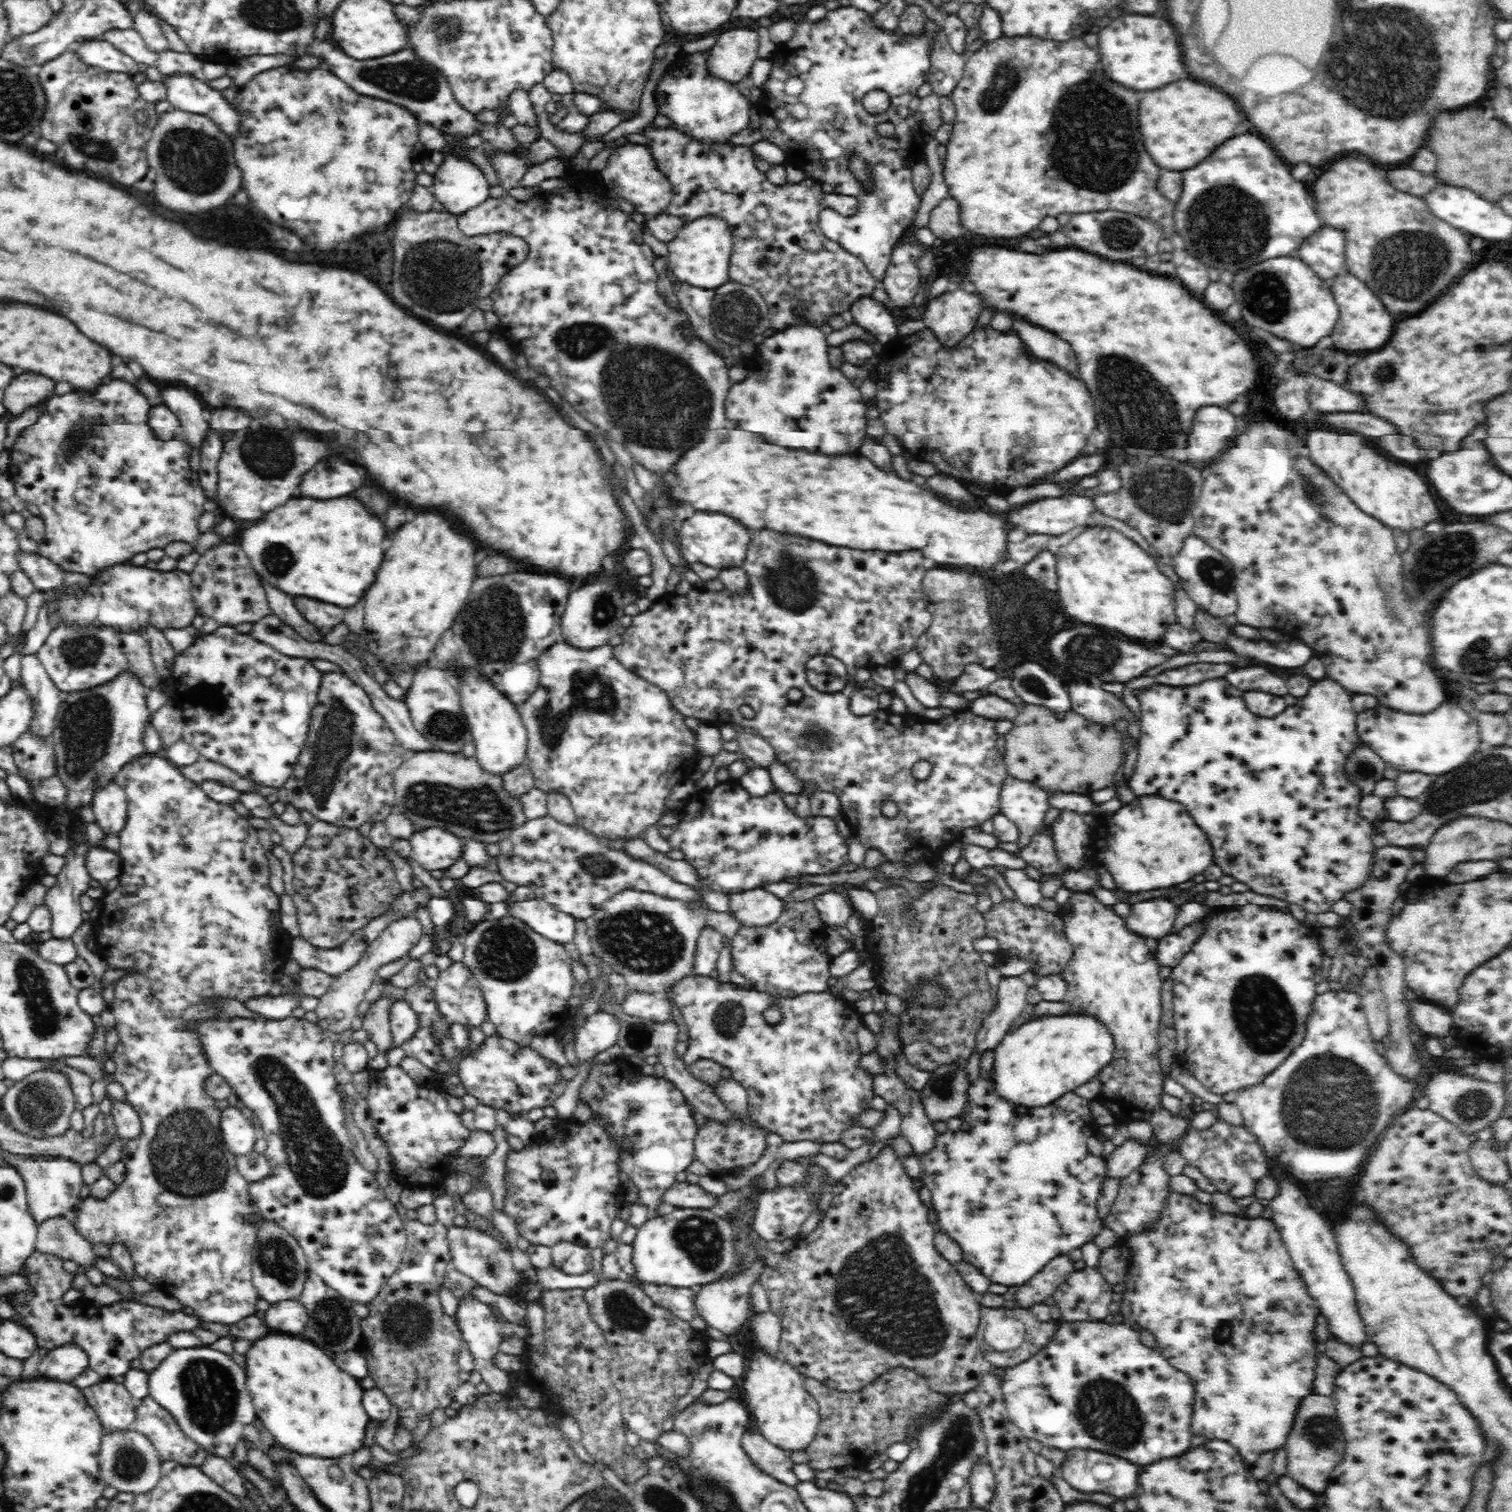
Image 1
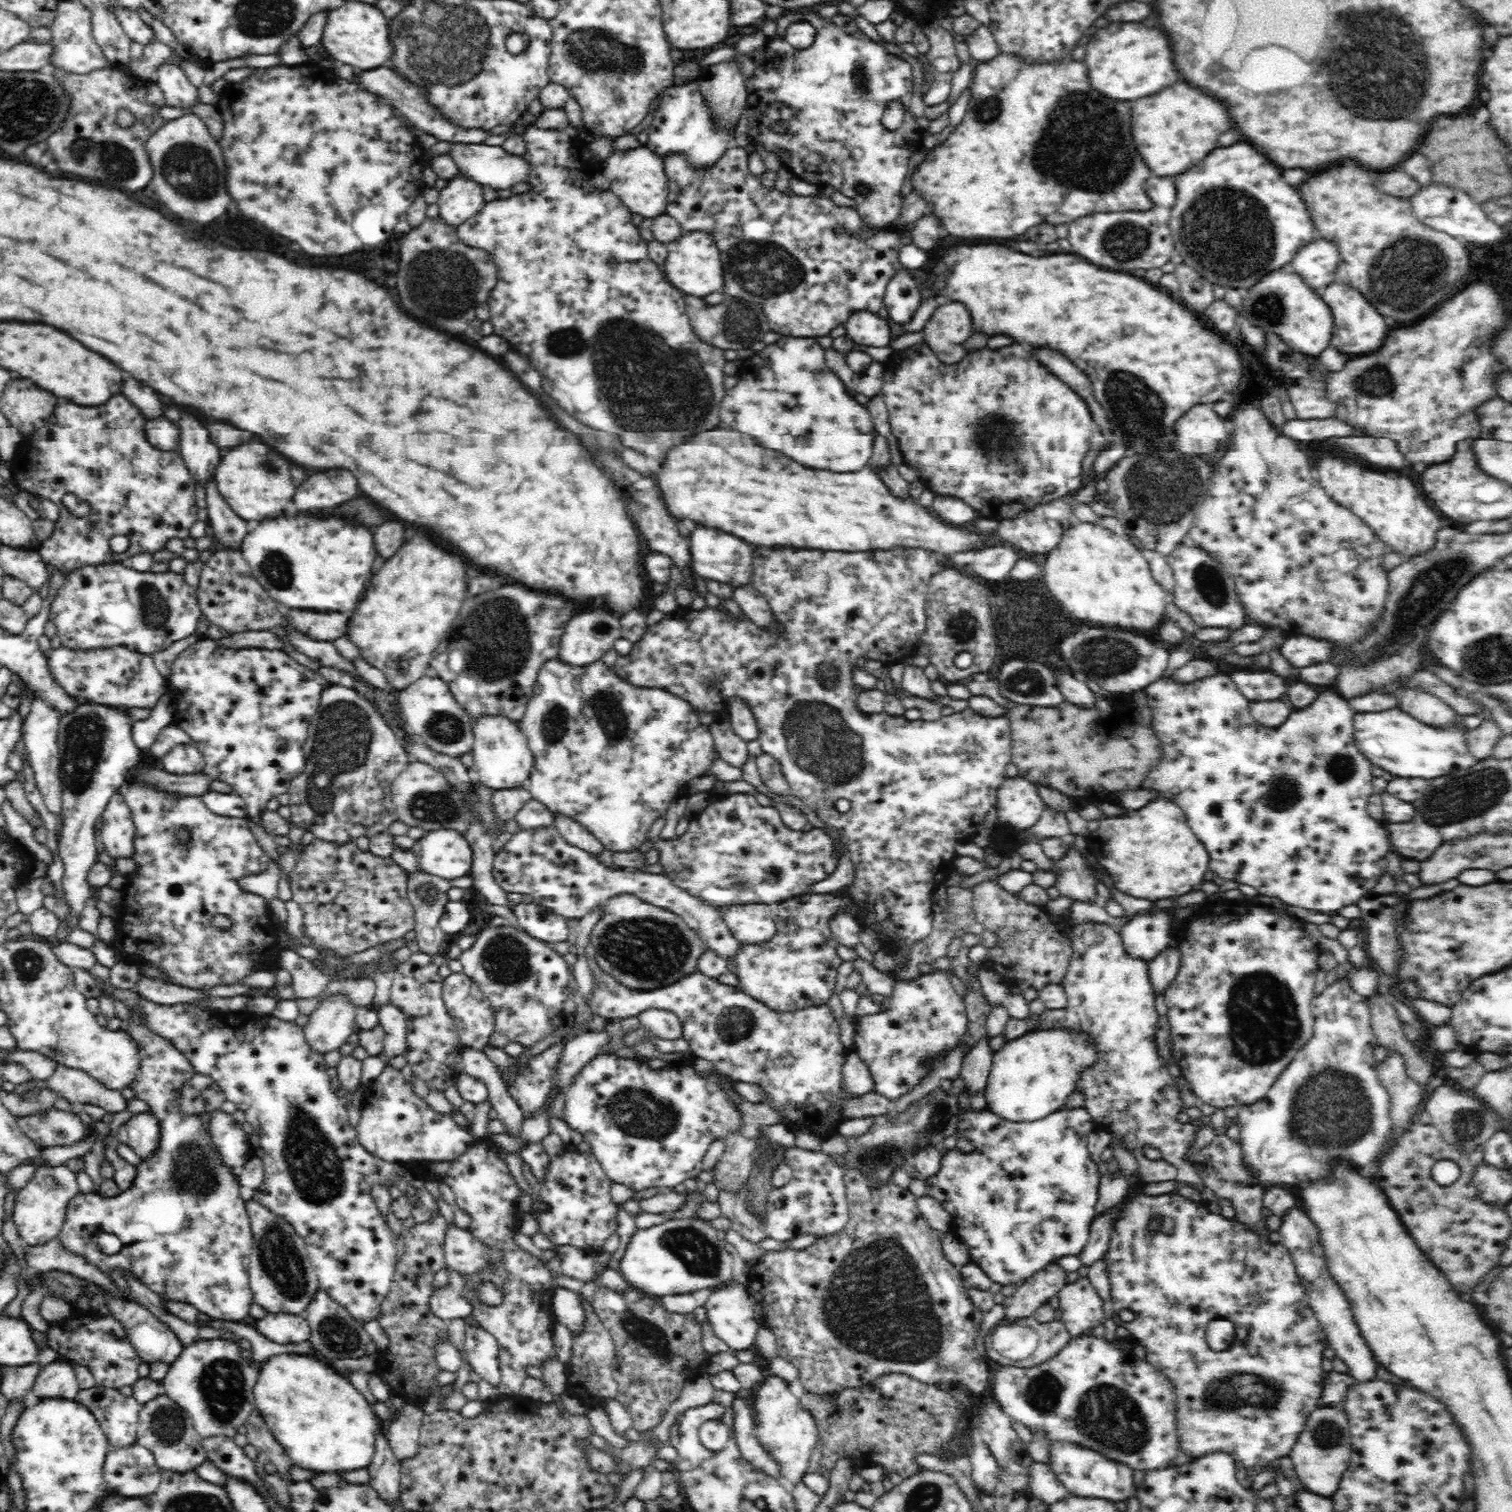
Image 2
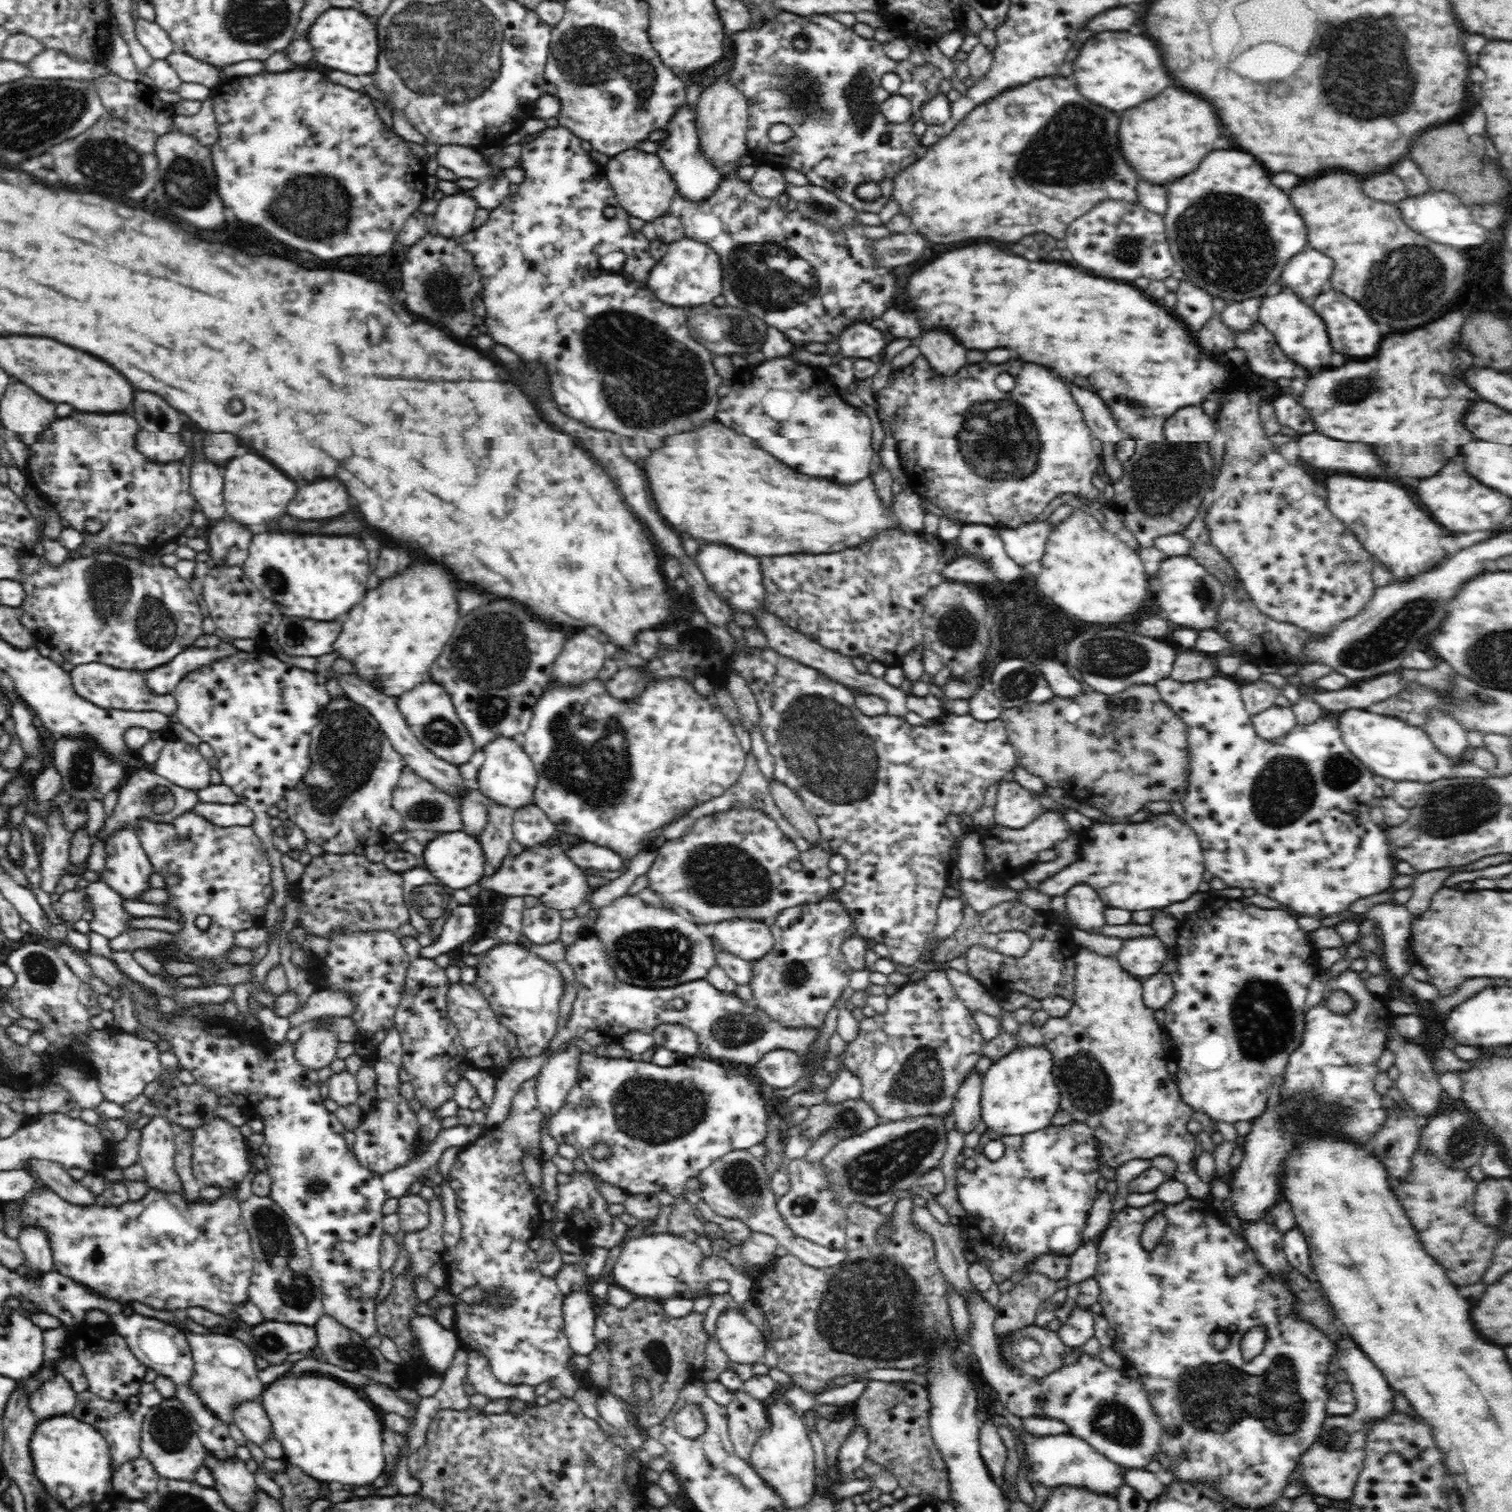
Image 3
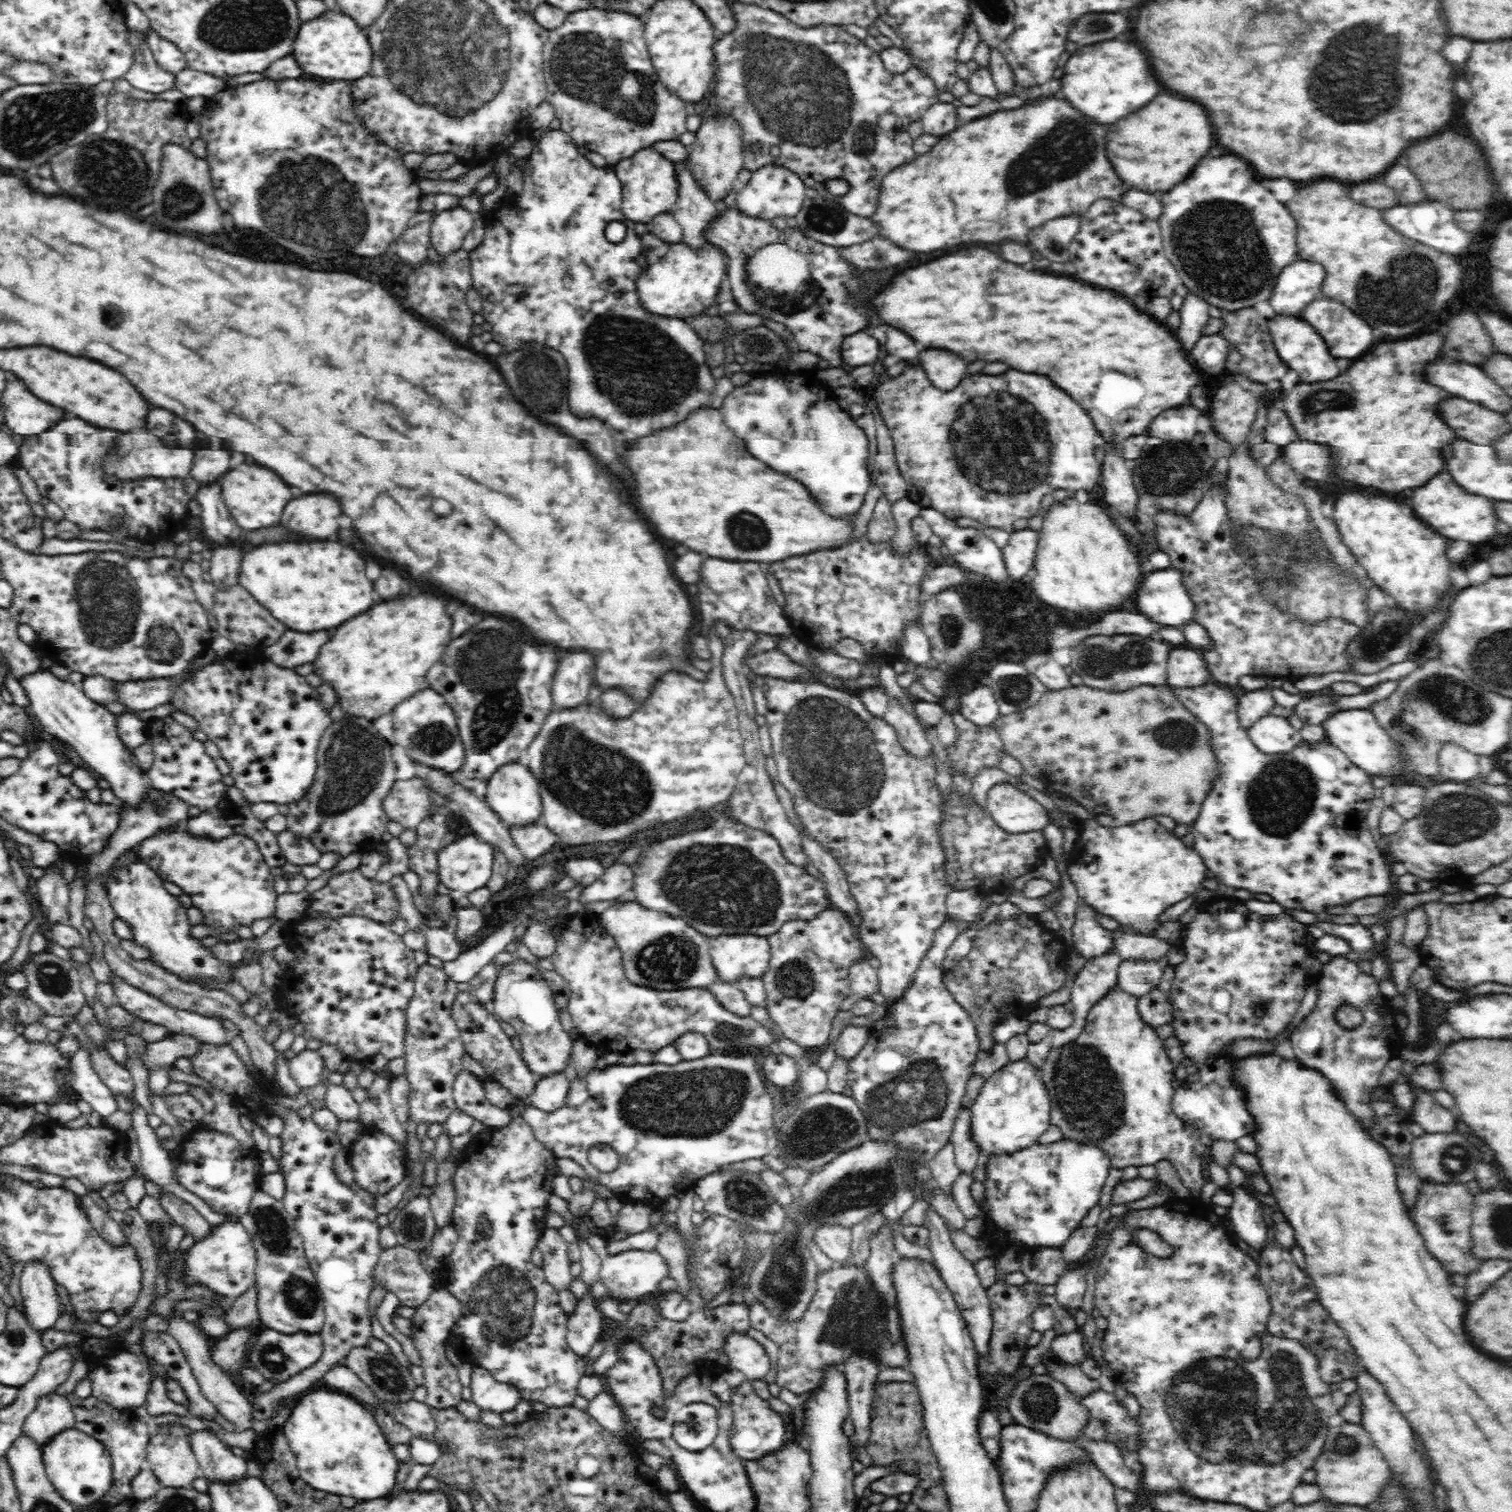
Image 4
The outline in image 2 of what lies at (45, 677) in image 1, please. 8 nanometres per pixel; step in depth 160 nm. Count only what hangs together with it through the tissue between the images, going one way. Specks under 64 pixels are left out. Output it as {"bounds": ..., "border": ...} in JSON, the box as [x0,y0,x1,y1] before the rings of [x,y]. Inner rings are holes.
{"bounds":[21,695,62,817],"border":[[[33,695],[30,710],[28,710],[28,714],[23,720],[23,733],[21,736],[22,742],[24,742],[24,746],[26,746],[28,751],[28,760],[34,771],[36,785],[42,794],[44,804],[48,811],[59,817],[62,812],[62,788],[58,775],[60,763],[58,740],[60,717],[60,711],[50,701],[46,701],[42,695]]]}

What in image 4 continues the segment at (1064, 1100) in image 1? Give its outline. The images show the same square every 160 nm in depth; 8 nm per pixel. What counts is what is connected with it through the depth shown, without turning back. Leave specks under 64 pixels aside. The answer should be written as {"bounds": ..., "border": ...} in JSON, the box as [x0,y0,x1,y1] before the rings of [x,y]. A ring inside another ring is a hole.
{"bounds":[976,1137,1111,1250],"border":[[[1062,1137],[1050,1144],[1036,1141],[1026,1148],[1011,1153],[994,1153],[987,1158],[984,1168],[984,1198],[976,1200],[977,1208],[990,1218],[992,1226],[998,1226],[1004,1232],[1010,1246],[1026,1244],[1026,1250],[1036,1246],[1050,1249],[1064,1247],[1070,1236],[1081,1226],[1084,1216],[1098,1205],[1100,1192],[1111,1168],[1108,1155],[1099,1146],[1072,1137]]]}

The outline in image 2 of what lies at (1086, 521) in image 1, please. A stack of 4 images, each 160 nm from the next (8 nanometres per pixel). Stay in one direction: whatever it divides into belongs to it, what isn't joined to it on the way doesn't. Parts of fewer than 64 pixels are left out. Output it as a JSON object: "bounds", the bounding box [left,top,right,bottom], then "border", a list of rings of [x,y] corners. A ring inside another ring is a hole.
{"bounds":[998,498,1075,556],"border":[[[1057,498],[1045,503],[1038,503],[1020,512],[1016,518],[1000,518],[998,520],[998,532],[1004,540],[1014,544],[1014,548],[1020,549],[1025,556],[1047,554],[1059,546],[1060,540],[1067,534],[1068,528],[1075,523],[1073,520],[1074,506],[1067,498]]]}

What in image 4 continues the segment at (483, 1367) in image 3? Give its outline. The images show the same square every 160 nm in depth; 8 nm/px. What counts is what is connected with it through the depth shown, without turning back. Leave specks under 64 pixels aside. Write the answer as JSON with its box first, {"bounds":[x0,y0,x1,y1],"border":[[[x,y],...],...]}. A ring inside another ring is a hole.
{"bounds":[470,1365,521,1414],"border":[[[472,1365],[470,1372],[471,1399],[482,1410],[497,1414],[513,1410],[520,1402],[521,1392],[515,1385],[497,1381],[488,1369]]]}

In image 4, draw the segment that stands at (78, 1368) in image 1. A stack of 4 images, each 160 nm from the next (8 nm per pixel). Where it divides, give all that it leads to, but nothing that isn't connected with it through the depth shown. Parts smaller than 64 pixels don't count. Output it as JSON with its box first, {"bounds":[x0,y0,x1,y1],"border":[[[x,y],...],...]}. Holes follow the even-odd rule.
{"bounds":[23,1392,75,1446],"border":[[[58,1392],[44,1395],[35,1410],[24,1421],[23,1430],[42,1446],[58,1431],[75,1426],[75,1414],[70,1397]]]}

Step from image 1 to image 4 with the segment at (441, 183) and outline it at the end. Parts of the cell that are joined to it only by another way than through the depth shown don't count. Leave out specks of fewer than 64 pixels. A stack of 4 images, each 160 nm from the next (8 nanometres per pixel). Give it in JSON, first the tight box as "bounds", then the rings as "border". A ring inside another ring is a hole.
{"bounds":[430,205,474,256],"border":[[[461,205],[442,210],[431,220],[430,243],[440,256],[462,246],[464,237],[471,231],[474,214]]]}

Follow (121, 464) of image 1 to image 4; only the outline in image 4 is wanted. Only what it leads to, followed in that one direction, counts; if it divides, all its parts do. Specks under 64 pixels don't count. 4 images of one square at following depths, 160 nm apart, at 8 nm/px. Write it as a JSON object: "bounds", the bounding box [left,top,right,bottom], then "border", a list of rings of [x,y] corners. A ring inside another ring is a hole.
{"bounds":[17,418,194,544],"border":[[[80,418],[60,420],[40,435],[24,439],[17,457],[32,477],[38,491],[46,494],[83,531],[108,531],[116,528],[127,536],[150,544],[168,543],[185,527],[188,504],[194,500],[186,492],[182,477],[142,477],[120,480],[104,471],[104,458],[115,450],[124,432],[98,428]]]}

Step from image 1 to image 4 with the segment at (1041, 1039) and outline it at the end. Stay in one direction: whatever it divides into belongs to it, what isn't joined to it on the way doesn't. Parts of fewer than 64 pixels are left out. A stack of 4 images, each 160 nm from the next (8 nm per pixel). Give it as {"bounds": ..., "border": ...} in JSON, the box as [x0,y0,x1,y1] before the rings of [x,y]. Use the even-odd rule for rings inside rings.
{"bounds":[972,1057,1051,1156],"border":[[[1026,1057],[1008,1061],[985,1081],[972,1104],[972,1135],[985,1156],[1011,1153],[1036,1142],[1050,1124],[1051,1098],[1041,1068]]]}

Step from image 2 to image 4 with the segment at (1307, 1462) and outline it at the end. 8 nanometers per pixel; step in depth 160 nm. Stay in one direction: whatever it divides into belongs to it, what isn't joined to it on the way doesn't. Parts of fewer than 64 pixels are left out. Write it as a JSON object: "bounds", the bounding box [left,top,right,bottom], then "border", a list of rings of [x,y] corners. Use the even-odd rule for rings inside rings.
{"bounds":[1314,1446,1390,1506],"border":[[[1330,1446],[1314,1460],[1314,1484],[1318,1486],[1320,1494],[1328,1501],[1338,1504],[1354,1504],[1354,1506],[1368,1506],[1372,1504],[1377,1492],[1390,1478],[1389,1464],[1383,1457],[1382,1451],[1376,1446],[1360,1448],[1352,1454],[1338,1454],[1330,1452]]]}

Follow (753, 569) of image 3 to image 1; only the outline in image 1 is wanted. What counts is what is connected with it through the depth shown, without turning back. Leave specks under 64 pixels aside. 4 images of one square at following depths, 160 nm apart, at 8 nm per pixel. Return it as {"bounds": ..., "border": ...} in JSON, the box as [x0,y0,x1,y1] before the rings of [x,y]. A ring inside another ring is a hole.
{"bounds":[676,510,752,570],"border":[[[696,510],[690,518],[677,524],[676,538],[678,550],[687,564],[699,562],[720,570],[729,566],[743,566],[750,532],[752,530],[748,530],[740,520],[728,514]]]}

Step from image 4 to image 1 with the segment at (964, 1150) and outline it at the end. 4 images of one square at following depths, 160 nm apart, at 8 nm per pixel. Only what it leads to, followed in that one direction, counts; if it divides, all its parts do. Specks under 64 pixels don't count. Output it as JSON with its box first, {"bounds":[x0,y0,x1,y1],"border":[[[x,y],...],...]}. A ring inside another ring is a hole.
{"bounds":[976,976,1028,1054],"border":[[[1001,976],[996,988],[996,1004],[989,1010],[989,1016],[976,1036],[978,1054],[994,1050],[1013,1030],[1014,1020],[1027,1006],[1027,992],[1028,985],[1019,976]]]}

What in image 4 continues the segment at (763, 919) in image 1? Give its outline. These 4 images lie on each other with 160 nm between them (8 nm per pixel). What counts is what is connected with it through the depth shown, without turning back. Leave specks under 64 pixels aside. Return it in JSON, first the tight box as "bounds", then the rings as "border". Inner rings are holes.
{"bounds":[707,933,771,984],"border":[[[732,933],[710,935],[707,939],[720,979],[734,984],[739,976],[761,978],[768,970],[771,946],[767,936]]]}

